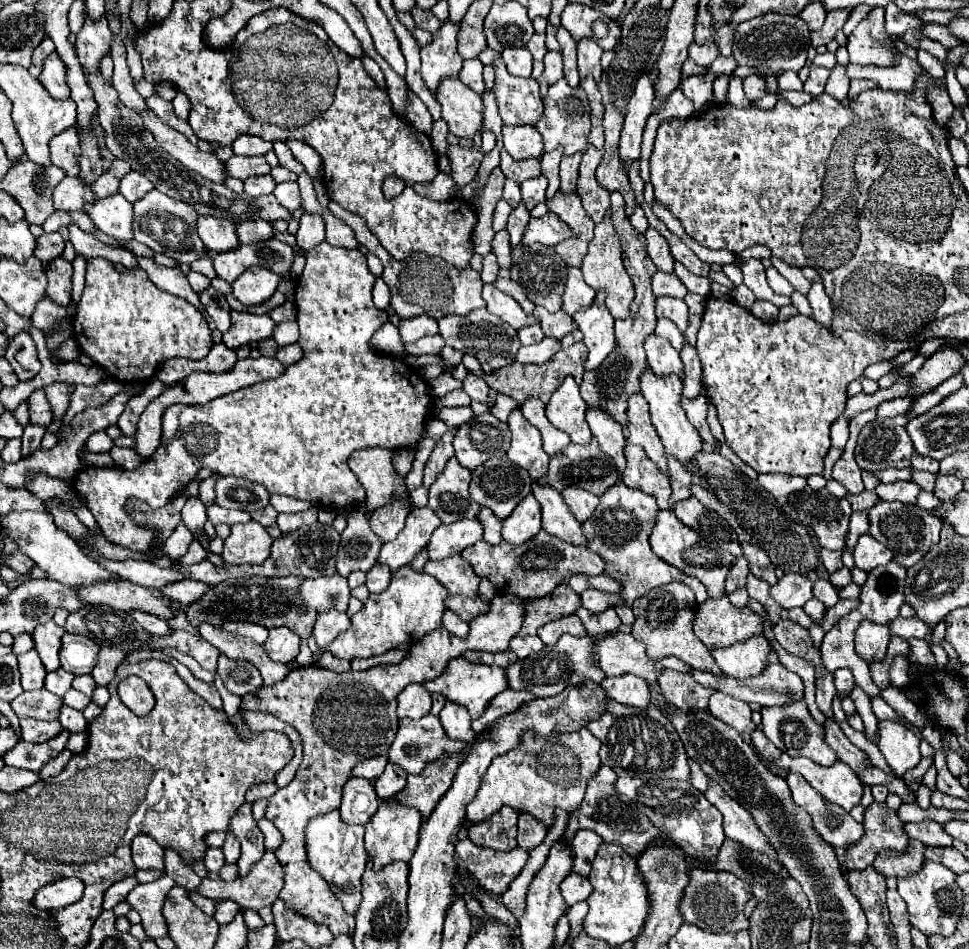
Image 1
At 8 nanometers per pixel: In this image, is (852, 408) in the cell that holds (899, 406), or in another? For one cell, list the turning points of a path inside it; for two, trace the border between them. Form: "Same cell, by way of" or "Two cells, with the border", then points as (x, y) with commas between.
Two cells, with the border (876, 408), (881, 403), (883, 403), (883, 401), (890, 401), (891, 399), (908, 396)

